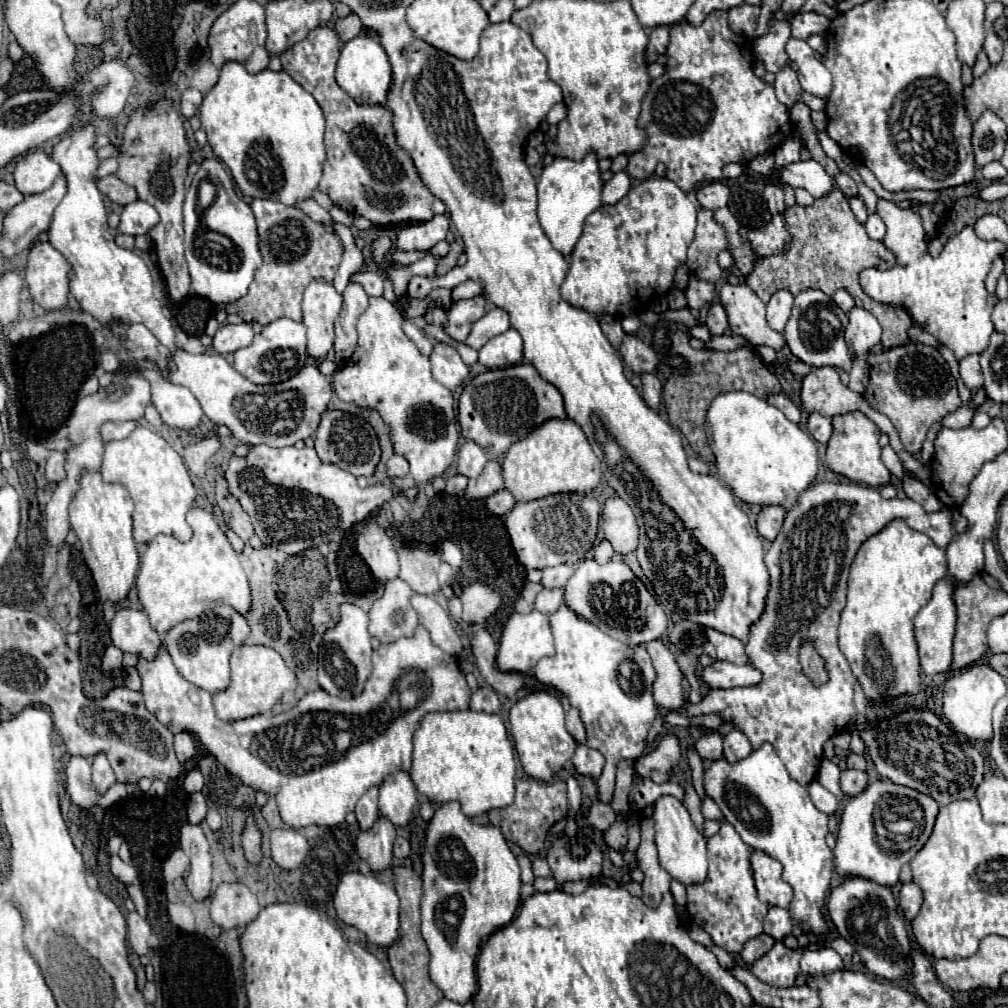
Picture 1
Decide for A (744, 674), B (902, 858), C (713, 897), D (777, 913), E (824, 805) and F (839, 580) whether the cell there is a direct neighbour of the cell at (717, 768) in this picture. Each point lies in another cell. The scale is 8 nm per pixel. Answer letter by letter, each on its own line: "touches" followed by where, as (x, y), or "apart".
A: apart
B: touches (832, 863)
C: touches (739, 834)
D: touches (791, 916)
E: touches (814, 804)
F: touches (782, 761)

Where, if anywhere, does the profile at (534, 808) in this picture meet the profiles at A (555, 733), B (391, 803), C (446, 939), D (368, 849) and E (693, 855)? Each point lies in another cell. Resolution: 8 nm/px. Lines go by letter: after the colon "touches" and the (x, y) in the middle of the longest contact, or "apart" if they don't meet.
A: touches (540, 779)
B: apart
C: touches (501, 832)
D: apart
E: apart

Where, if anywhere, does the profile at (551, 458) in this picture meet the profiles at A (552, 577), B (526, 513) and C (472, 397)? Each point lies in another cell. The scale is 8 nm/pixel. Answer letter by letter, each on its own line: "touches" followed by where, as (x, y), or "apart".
A: apart
B: touches (555, 493)
C: touches (531, 432)

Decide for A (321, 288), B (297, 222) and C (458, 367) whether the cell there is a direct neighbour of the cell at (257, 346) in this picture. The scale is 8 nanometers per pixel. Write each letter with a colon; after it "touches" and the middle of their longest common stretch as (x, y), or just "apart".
A: touches (306, 337)
B: touches (284, 317)
C: apart

